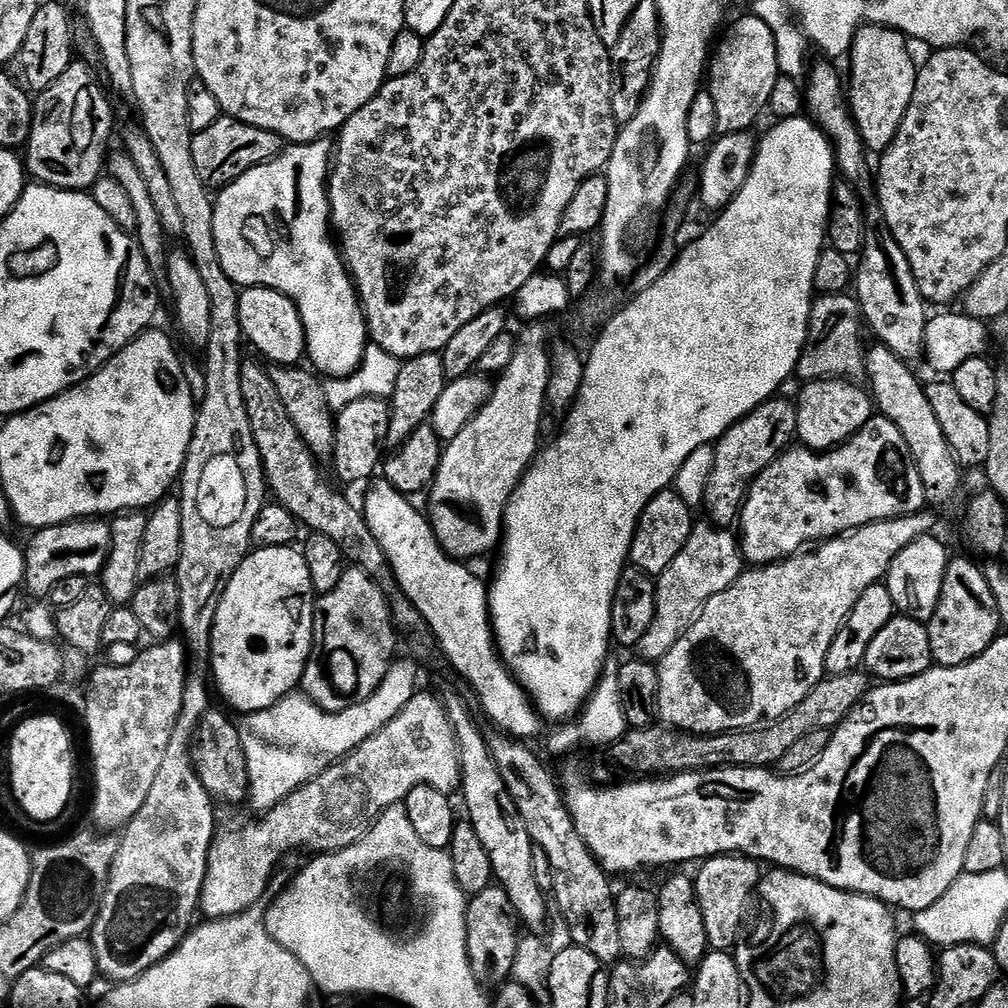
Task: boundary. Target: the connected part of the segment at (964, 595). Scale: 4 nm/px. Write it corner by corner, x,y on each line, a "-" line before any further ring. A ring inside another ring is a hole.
949,559
938,610
927,621
932,659
941,668
962,666
978,658
1001,635
1002,625
994,594
984,577
984,569
972,560

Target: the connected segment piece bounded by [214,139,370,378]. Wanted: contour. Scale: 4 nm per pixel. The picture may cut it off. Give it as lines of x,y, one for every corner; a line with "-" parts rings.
323,139
285,147
273,160
254,166
254,170
246,170
246,174
234,183
227,184
214,200
214,230
222,270
226,270
226,274
241,289
273,288
290,298
302,318
306,356
309,361
312,359
311,367
325,377
335,378
349,376
360,367
370,337
368,324
360,310
356,285
352,283
337,241
330,235
328,173
334,148
328,143
327,139

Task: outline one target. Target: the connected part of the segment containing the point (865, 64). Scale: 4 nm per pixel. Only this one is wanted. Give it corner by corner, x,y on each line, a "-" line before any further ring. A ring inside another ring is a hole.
865,23
856,31
850,49
852,84
847,85
846,100
869,153
882,154
894,142
902,118
914,98
918,60
912,57
908,37
883,24

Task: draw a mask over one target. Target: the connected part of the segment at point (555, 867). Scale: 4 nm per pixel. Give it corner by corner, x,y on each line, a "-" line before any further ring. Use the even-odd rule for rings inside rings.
502,732
496,734
488,740
491,756
514,804
518,806
519,814
526,822
533,845
549,855
554,878
551,895
566,922
571,938
569,941
575,947
588,950
606,966
617,963
621,959
624,934
618,928
616,890
609,882
609,875
582,841
559,783
557,780
555,782
551,772
530,748
532,746

